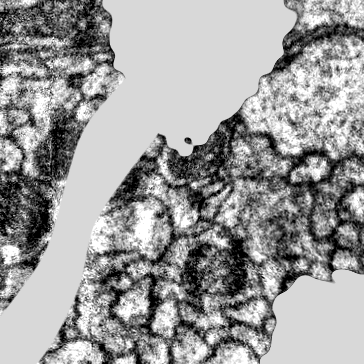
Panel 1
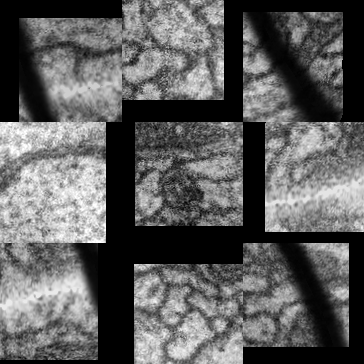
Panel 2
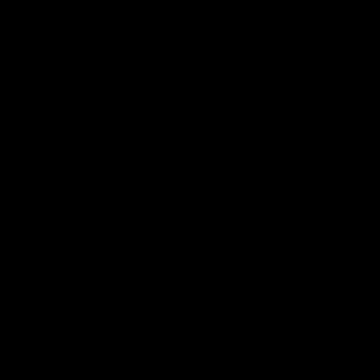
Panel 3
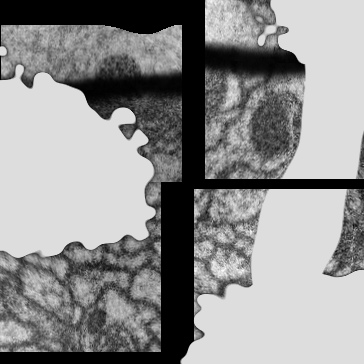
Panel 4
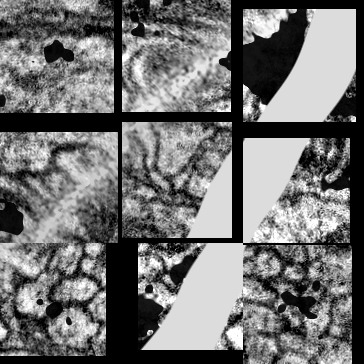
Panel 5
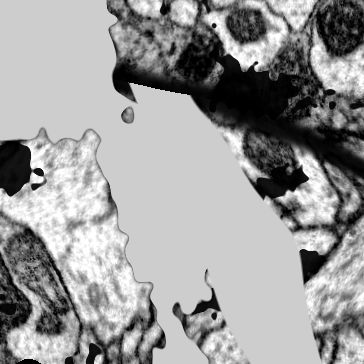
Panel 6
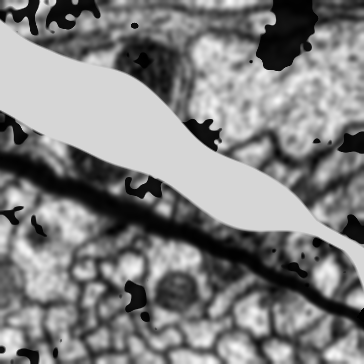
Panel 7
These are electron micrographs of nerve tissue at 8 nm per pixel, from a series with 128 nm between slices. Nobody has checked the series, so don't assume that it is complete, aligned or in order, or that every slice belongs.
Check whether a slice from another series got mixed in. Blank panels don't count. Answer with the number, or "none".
6

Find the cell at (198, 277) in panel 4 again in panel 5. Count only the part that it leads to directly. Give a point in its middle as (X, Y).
(252, 317)

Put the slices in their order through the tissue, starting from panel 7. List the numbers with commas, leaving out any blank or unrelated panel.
7, 5, 1, 2, 4

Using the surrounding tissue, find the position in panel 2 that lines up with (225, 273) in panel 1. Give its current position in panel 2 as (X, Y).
(241, 268)

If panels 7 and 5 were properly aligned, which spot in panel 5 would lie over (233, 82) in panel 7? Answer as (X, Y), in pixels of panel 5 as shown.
(92, 75)

